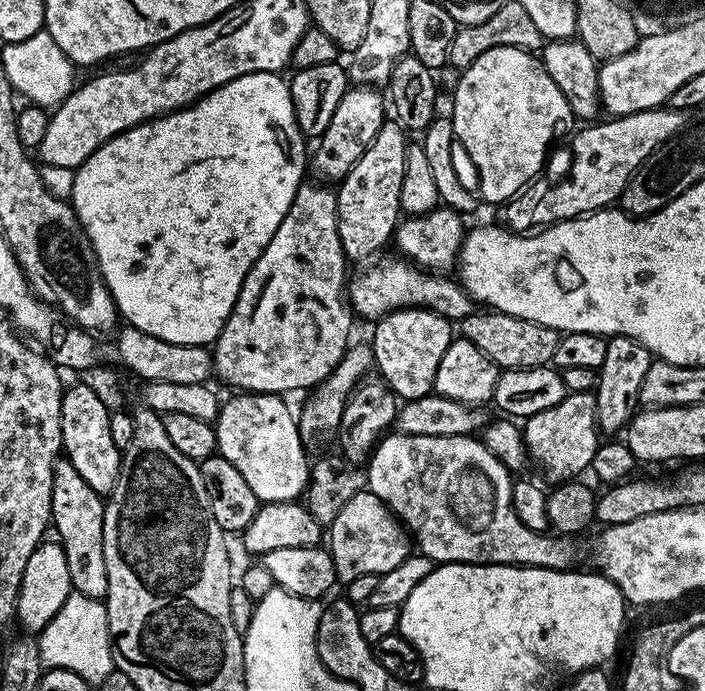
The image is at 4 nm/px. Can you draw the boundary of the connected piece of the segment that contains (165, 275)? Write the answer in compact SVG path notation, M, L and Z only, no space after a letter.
M255 72L242 78L234 78L234 82L226 82L221 88L207 92L201 100L189 104L187 108L170 112L166 116L157 116L154 120L128 128L122 134L110 138L105 144L98 146L98 150L94 150L94 154L90 154L86 162L82 162L80 167L75 169L76 177L70 205L92 244L100 272L104 275L106 286L116 303L116 311L123 319L124 316L128 319L125 321L131 327L175 344L208 346L220 337L226 318L230 318L234 310L234 302L242 290L246 274L263 254L270 238L274 238L274 230L278 230L282 218L286 218L286 210L290 210L296 191L305 179L306 137L296 121L292 90L289 81L283 80L284 78L283 75L274 72Z

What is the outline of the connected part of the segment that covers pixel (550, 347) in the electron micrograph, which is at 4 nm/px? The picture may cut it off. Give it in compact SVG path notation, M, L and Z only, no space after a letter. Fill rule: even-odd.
M474 310L466 318L458 322L458 332L463 339L474 342L490 362L503 370L530 370L543 368L552 364L554 350L558 350L561 333L550 326L542 326L538 322L530 322L526 318L514 318L505 312L495 310Z

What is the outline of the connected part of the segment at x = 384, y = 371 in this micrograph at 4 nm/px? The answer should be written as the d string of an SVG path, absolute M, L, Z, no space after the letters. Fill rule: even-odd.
M399 308L375 321L370 339L375 371L401 401L417 400L429 395L436 387L438 362L452 345L453 325L433 309Z

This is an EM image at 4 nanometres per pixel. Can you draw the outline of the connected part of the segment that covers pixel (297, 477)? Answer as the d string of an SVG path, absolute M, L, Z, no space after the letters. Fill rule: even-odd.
M237 391L232 394L229 400L225 399L220 405L220 412L215 418L214 427L216 430L216 450L219 455L226 458L226 462L230 462L230 466L234 466L234 470L238 470L238 474L242 474L242 478L246 478L247 484L250 486L250 490L254 490L257 501L265 504L273 504L274 502L286 502L287 500L299 501L301 497L305 495L305 491L308 487L309 471L310 471L310 459L304 453L304 444L306 444L305 437L300 434L300 426L298 423L298 416L295 411L291 412L288 409L288 404L283 395L275 392L241 392Z

